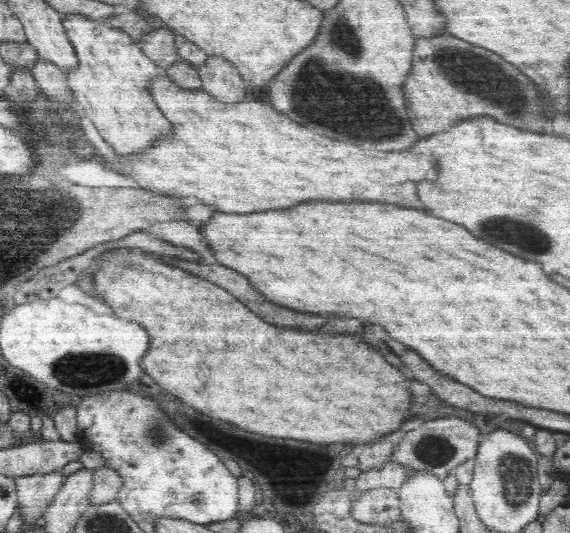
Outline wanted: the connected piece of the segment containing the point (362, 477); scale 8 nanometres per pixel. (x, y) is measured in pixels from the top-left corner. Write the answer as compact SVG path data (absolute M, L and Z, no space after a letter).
M387 461L378 469L361 472L355 479L357 492L367 492L373 488L393 488L397 490L414 469L407 468L395 461Z

